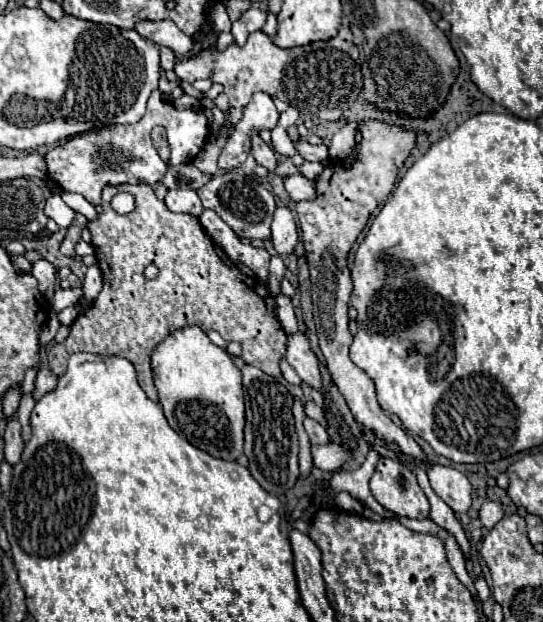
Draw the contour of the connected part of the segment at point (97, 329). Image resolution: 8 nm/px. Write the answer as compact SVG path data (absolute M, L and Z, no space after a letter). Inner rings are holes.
M119 184L103 188L99 218L89 220L87 228L103 272L103 290L93 306L71 324L67 340L49 348L49 368L57 376L63 374L69 356L75 352L123 356L135 366L143 392L157 402L149 364L151 352L169 332L191 324L203 330L217 330L225 342L241 342L247 364L257 366L273 378L281 376L279 358L285 354L287 336L275 316L271 292L255 278L239 272L223 248L205 234L197 216L167 210L149 184ZM119 190L135 196L135 210L131 214L121 216L109 206L111 196ZM147 264L159 266L155 280L143 278Z

